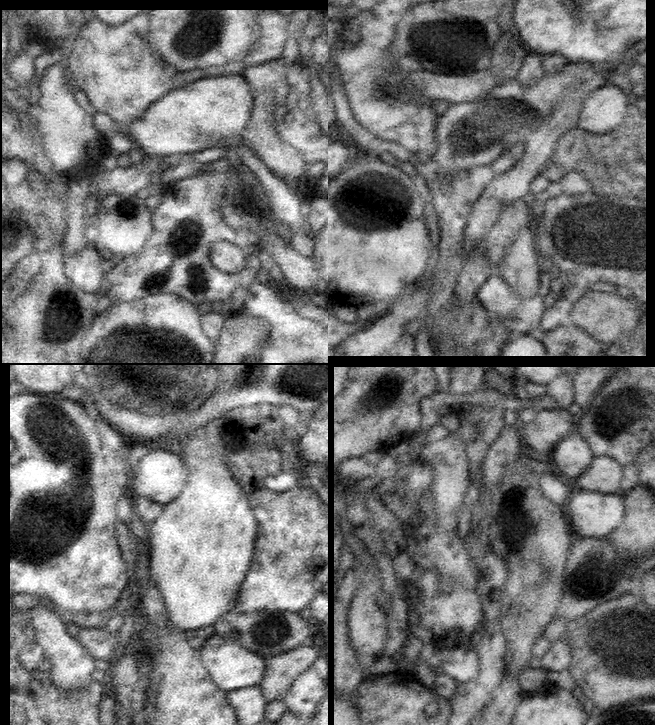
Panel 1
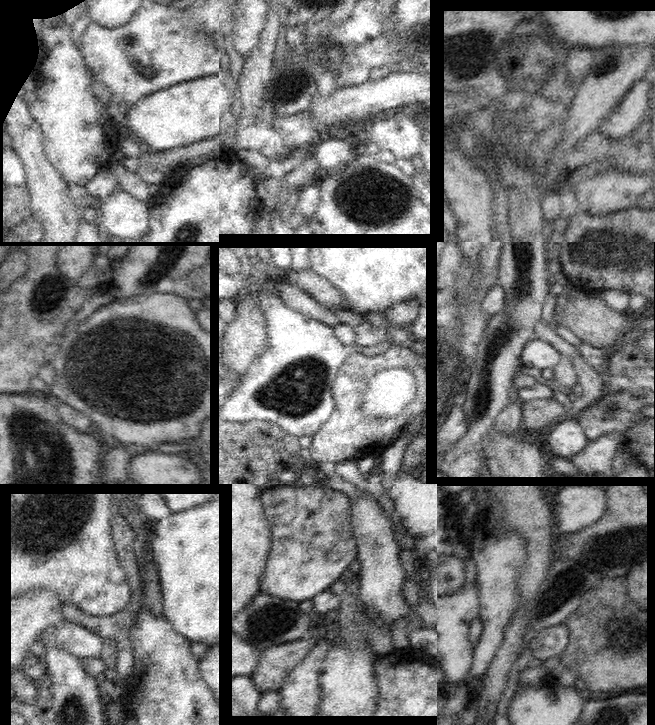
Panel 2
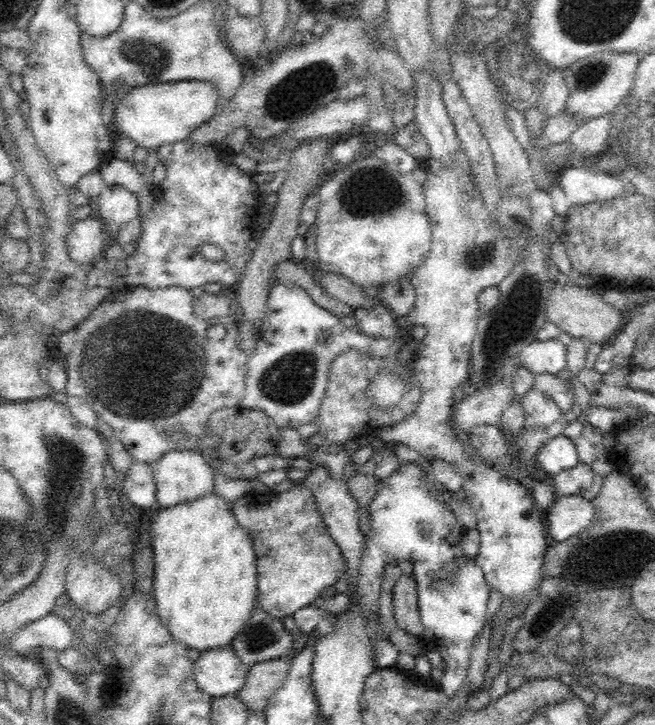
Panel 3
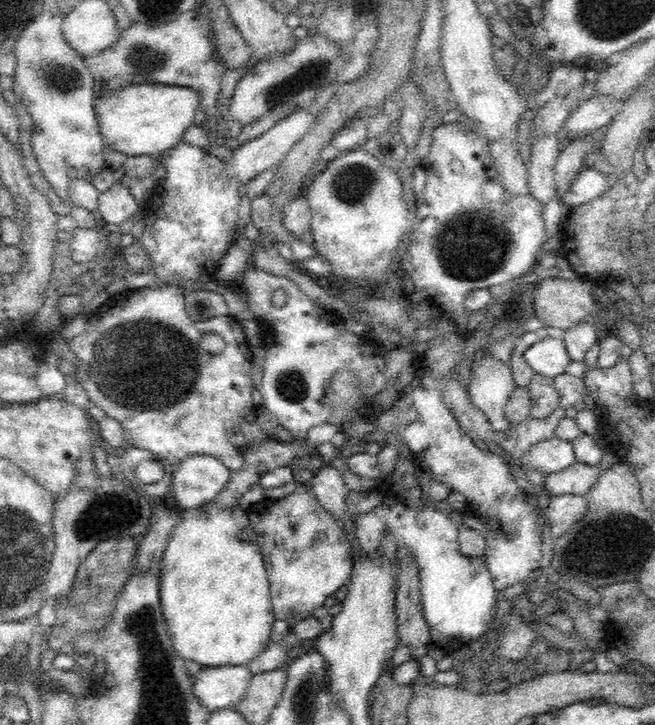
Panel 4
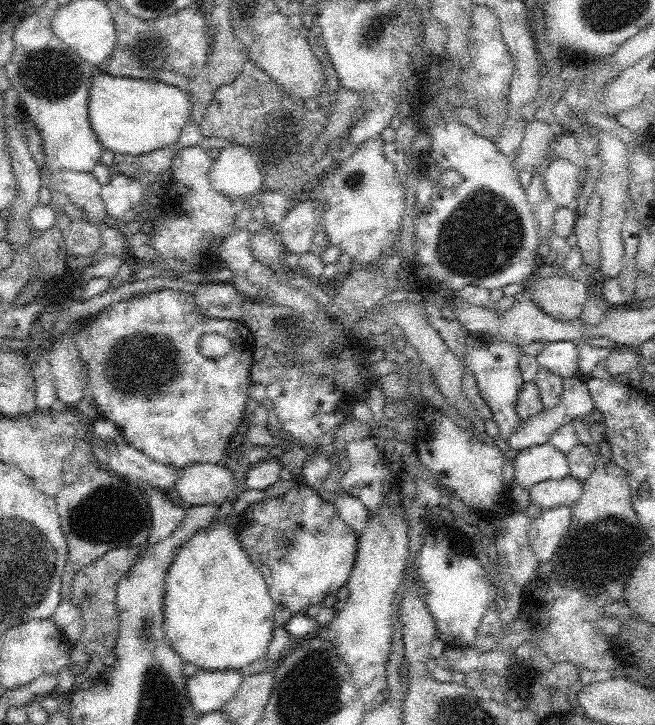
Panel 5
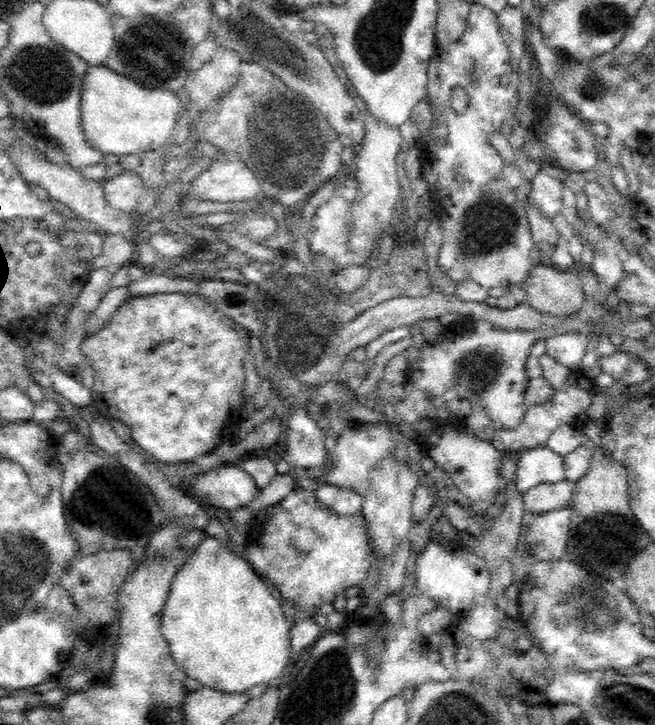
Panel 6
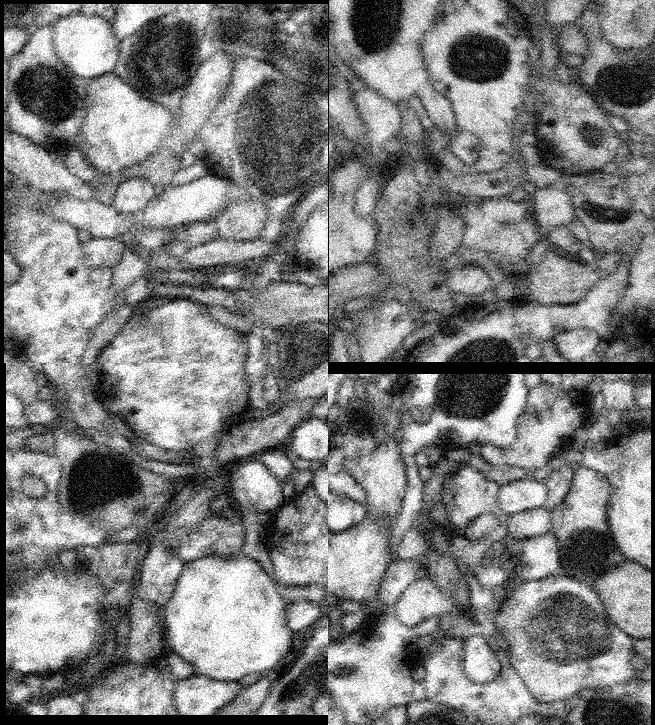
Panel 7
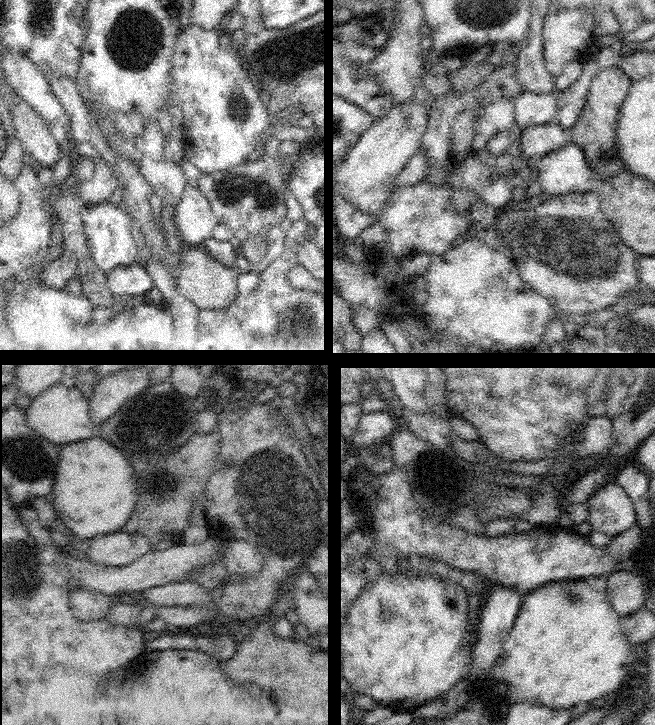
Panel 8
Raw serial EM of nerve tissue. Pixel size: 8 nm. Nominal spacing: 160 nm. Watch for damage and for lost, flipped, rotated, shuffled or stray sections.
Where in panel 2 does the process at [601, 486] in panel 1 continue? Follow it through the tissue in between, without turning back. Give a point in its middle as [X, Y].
[594, 460]

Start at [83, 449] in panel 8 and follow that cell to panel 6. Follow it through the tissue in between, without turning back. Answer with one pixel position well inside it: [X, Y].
[118, 117]

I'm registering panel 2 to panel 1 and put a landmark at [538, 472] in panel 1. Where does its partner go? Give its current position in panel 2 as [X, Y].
[537, 455]

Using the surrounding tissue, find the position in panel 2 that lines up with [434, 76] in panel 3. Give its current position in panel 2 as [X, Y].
[411, 66]

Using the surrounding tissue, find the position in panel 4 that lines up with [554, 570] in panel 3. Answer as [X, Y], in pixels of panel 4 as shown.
[561, 561]

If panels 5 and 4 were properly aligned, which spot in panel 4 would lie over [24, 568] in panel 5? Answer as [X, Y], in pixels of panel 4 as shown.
[19, 565]

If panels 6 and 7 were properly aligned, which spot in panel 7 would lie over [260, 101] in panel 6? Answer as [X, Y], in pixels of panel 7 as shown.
[255, 97]

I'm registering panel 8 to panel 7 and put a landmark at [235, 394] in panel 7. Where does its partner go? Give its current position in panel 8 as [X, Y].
[586, 412]

